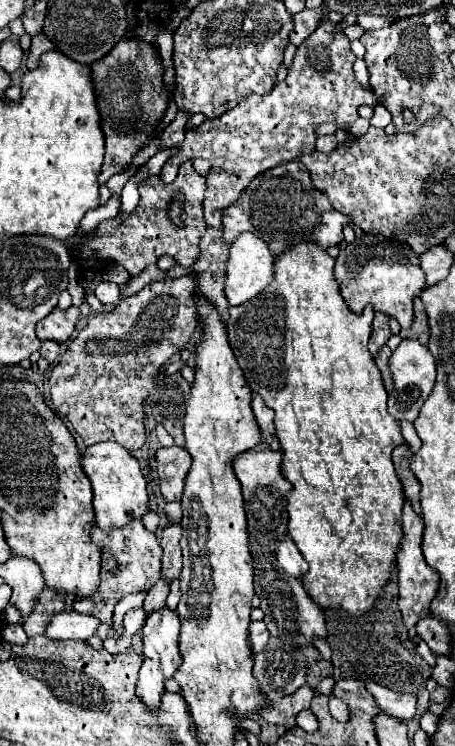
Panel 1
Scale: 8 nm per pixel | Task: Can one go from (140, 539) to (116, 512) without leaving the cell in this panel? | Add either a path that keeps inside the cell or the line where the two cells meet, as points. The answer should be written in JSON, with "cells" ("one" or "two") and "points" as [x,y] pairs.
{"cells":"two","points":[[95,526],[104,531],[113,531],[120,527],[125,527],[134,519],[142,518]]}

